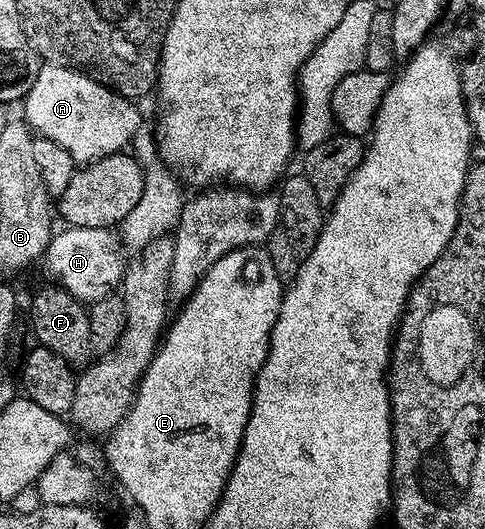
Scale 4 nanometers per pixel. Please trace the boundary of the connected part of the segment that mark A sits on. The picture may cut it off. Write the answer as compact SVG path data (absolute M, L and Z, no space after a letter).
M47 62L39 66L36 81L25 97L24 119L31 132L51 139L55 145L69 151L75 164L85 165L105 155L125 152L133 144L134 134L144 127L138 105L97 83L93 75L85 71Z

